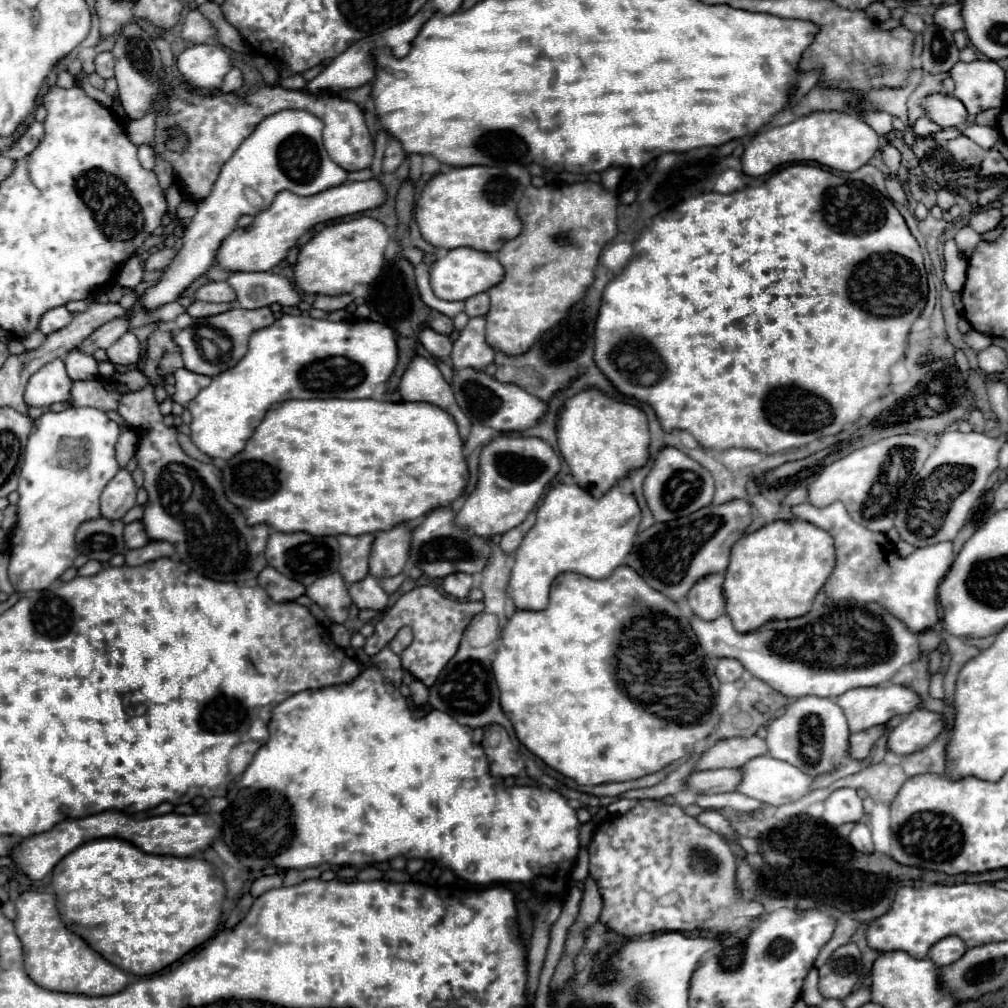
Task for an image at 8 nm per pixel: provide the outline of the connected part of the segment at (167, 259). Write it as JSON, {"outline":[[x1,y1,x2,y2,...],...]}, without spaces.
{"outline":[[171,248,157,250,157,252,149,254,149,258,145,260,145,268,147,270,165,270,173,258,175,258,175,252]]}

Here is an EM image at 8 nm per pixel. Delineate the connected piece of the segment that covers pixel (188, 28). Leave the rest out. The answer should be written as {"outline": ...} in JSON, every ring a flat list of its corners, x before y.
{"outline":[[191,10,185,18,185,26,183,26,183,32,181,36,191,42,191,44,205,44,205,42,211,42,213,40,213,26,203,18,203,14,199,10]]}

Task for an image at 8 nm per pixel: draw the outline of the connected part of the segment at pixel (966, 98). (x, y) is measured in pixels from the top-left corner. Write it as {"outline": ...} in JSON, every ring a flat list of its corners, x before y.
{"outline":[[975,60,969,64,957,62,951,68,951,78,955,80,953,96,957,96,963,102,969,116,975,116,975,114,989,110,989,108,1001,108,1003,106,1007,76,1005,76,1005,70,997,62,993,62,993,60]]}

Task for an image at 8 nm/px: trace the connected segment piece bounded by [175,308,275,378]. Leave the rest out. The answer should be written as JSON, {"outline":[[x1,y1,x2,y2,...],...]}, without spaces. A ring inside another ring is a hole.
{"outline":[[231,308,223,314,209,316,203,320,197,320,193,326,177,330,175,342,181,346,181,356,185,362,185,368,203,374,203,376,217,376,225,370,231,370,237,366,237,362,245,356,249,338,255,330,267,328,275,322,275,316,271,308,259,308,259,310,243,310,243,308]]}

